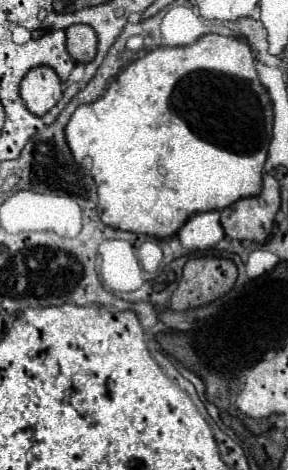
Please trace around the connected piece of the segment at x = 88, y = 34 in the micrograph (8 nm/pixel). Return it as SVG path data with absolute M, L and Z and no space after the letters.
M73 24L67 28L67 50L77 62L91 62L97 52L97 34L87 24Z

